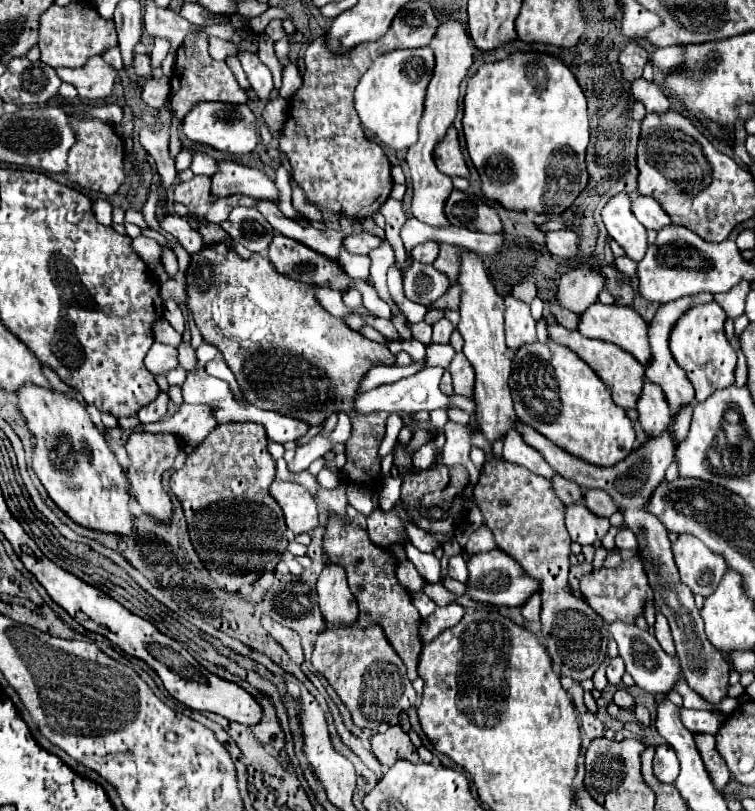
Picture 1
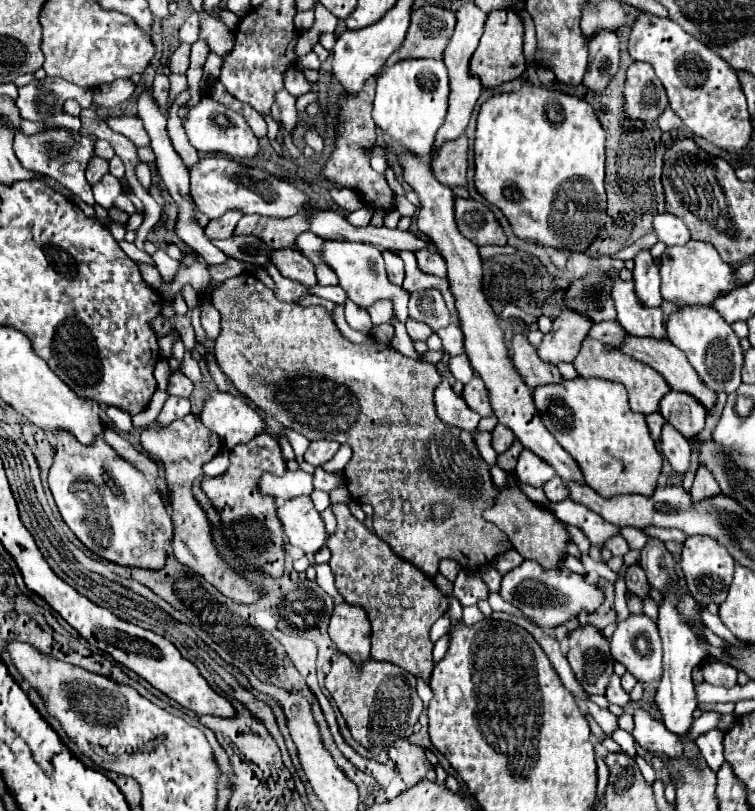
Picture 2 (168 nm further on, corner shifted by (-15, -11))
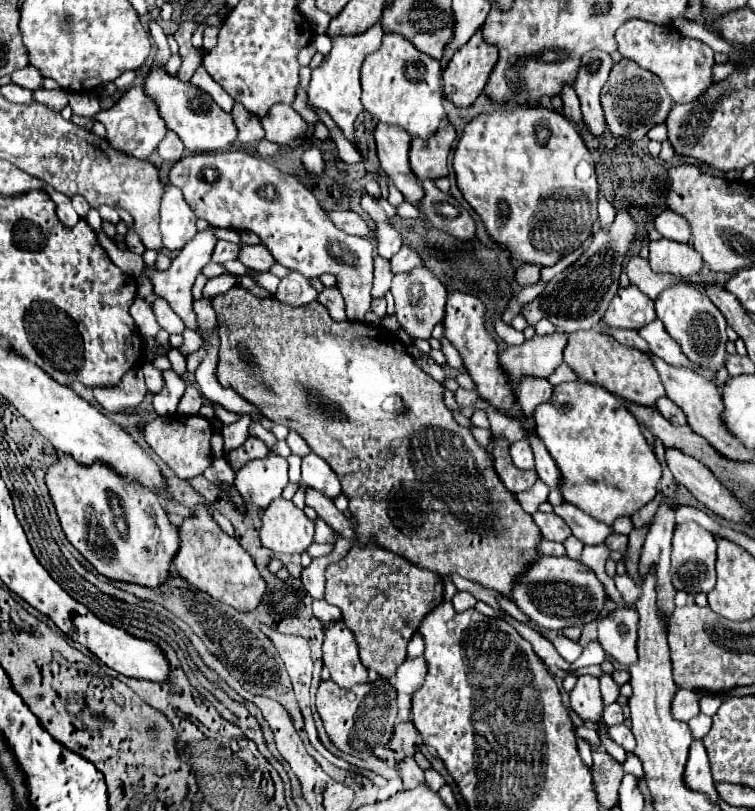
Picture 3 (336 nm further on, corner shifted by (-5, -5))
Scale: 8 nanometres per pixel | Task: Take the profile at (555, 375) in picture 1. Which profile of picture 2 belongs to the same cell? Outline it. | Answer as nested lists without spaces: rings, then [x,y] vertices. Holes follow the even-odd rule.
[[[562,379],[556,385],[540,385],[540,389],[532,391],[534,405],[544,419],[546,429],[554,435],[554,439],[576,459],[580,465],[586,483],[598,491],[602,497],[614,497],[620,493],[644,493],[652,495],[656,487],[656,479],[662,469],[662,455],[656,451],[654,439],[648,433],[644,415],[638,415],[628,405],[628,393],[624,385],[604,381],[604,379]]]

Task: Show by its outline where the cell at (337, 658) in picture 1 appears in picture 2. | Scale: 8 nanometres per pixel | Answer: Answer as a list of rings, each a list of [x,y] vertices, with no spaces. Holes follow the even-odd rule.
[[[336,651],[324,685],[344,715],[352,737],[372,753],[388,751],[396,739],[410,737],[412,727],[424,709],[422,699],[416,693],[416,677],[386,661],[368,659],[362,665],[354,665],[352,657]]]

